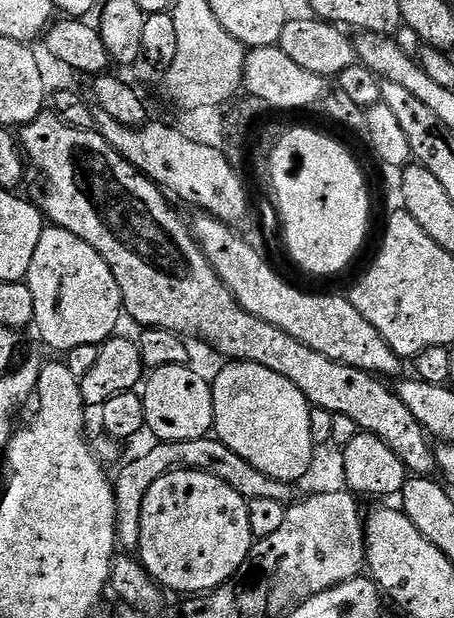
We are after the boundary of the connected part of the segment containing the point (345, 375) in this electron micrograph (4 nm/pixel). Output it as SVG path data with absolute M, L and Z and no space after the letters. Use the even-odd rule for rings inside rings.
M43 112L36 120L32 120L29 124L21 127L20 130L20 149L36 169L42 173L42 178L46 181L46 199L40 202L40 209L47 219L53 225L64 228L68 232L72 232L76 236L80 236L80 240L84 240L92 248L96 248L96 252L100 252L100 256L108 264L108 268L112 268L112 276L116 276L116 284L120 284L120 292L122 293L122 308L127 315L130 314L139 322L139 327L164 328L165 330L173 330L176 334L183 336L191 336L195 334L198 338L203 338L208 345L214 350L219 350L226 357L226 360L235 362L251 362L252 364L260 364L264 368L272 368L272 372L280 372L280 376L284 376L288 380L292 380L292 384L296 384L296 388L300 388L300 392L305 396L311 404L311 407L319 406L333 414L340 416L349 416L352 421L358 425L359 431L371 434L372 436L380 436L380 440L384 440L392 452L396 452L396 456L400 456L400 460L404 460L407 471L414 476L430 476L438 469L438 459L436 457L435 447L430 447L431 439L427 432L416 420L416 416L412 416L408 404L404 404L404 400L400 400L397 389L385 386L381 377L369 374L366 370L360 368L352 368L348 364L340 364L336 360L328 360L328 356L320 356L320 352L316 352L312 348L308 348L304 344L300 344L300 340L296 340L292 336L288 336L288 332L284 332L280 328L276 328L272 324L265 322L263 318L257 318L248 312L236 300L236 296L232 296L232 292L222 283L220 276L212 268L212 264L206 259L206 254L202 250L201 245L194 239L191 227L170 207L171 199L157 186L156 183L145 174L139 174L138 170L128 164L128 160L124 160L124 156L120 156L112 148L112 144L108 144L108 140L104 140L104 136L100 136L98 131L81 130L80 128L72 128L65 120L59 118L53 112Z

